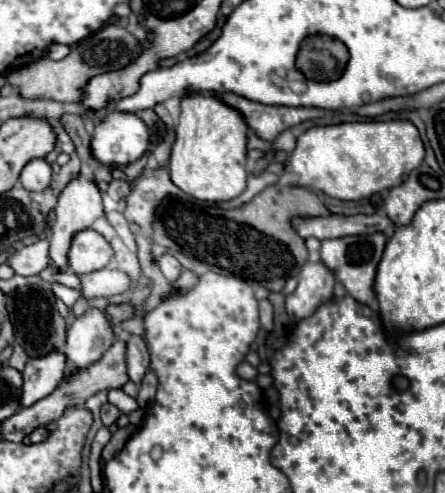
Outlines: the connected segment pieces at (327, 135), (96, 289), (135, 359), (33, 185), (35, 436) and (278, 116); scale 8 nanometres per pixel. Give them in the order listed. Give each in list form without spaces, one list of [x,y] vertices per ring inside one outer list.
[[[371,120],[313,126],[297,138],[285,170],[297,172],[301,186],[311,186],[339,200],[361,200],[405,182],[411,170],[425,160],[419,130],[409,120]]]
[[[97,270],[81,276],[81,296],[85,300],[93,300],[99,296],[113,296],[125,292],[129,286],[129,278],[119,270]]]
[[[129,334],[125,358],[127,358],[129,378],[139,386],[141,378],[145,376],[145,372],[147,372],[147,368],[149,368],[149,352],[147,352],[147,346],[145,346],[145,342],[141,340],[141,336]]]
[[[35,158],[25,164],[19,180],[21,180],[23,188],[27,188],[31,192],[43,192],[51,184],[51,176],[53,176],[51,166],[43,158]]]
[[[39,426],[37,430],[33,430],[23,442],[25,444],[37,444],[37,442],[45,442],[49,438],[49,428],[47,426]]]
[[[219,94],[219,98],[237,108],[251,130],[255,130],[263,140],[273,142],[279,132],[301,124],[309,118],[323,116],[323,110],[319,108],[289,108],[289,106],[267,106],[253,100],[247,100],[237,94]]]

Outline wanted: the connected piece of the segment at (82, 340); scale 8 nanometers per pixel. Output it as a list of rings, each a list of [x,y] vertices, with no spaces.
[[[91,310],[85,316],[71,320],[67,328],[65,354],[71,368],[91,366],[111,346],[113,330],[107,318],[99,310]]]

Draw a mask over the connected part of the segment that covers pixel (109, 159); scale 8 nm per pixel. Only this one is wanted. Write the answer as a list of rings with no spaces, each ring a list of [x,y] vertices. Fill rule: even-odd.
[[[109,112],[95,128],[93,154],[109,166],[135,162],[149,148],[149,130],[133,112]]]

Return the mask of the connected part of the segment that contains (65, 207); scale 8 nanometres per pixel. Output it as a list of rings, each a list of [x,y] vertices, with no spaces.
[[[77,174],[75,178],[71,178],[67,182],[67,186],[63,188],[63,192],[59,194],[57,200],[57,208],[55,208],[55,222],[51,226],[51,248],[49,248],[49,256],[55,262],[57,268],[65,268],[67,266],[67,250],[69,250],[69,242],[73,238],[73,234],[77,234],[79,230],[91,228],[93,222],[97,218],[103,216],[103,200],[101,200],[101,190],[95,184],[95,180],[85,178],[81,174]]]

